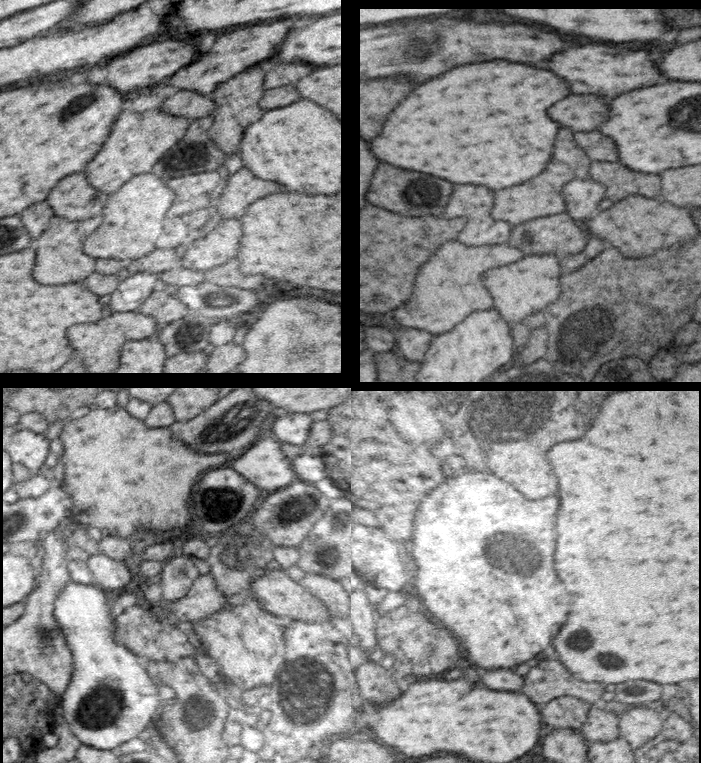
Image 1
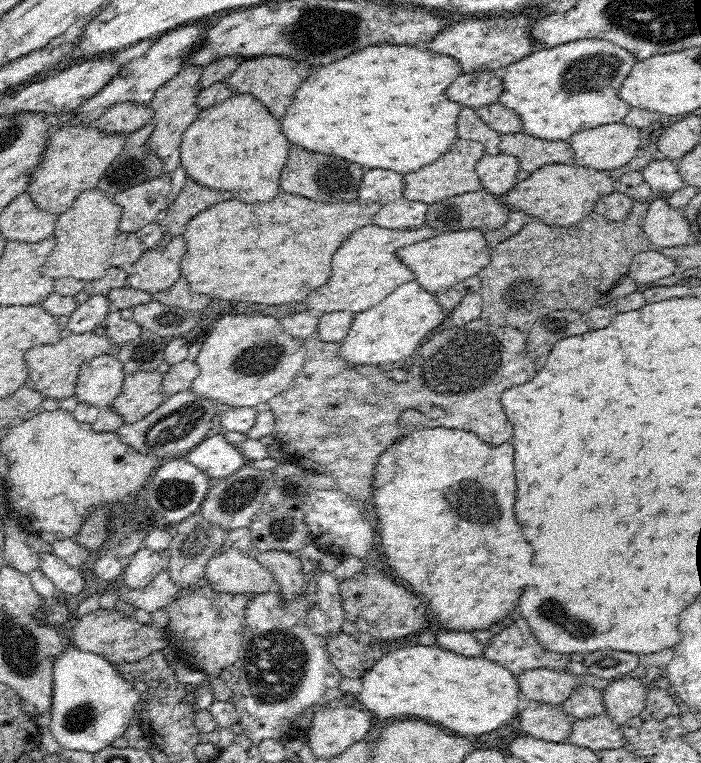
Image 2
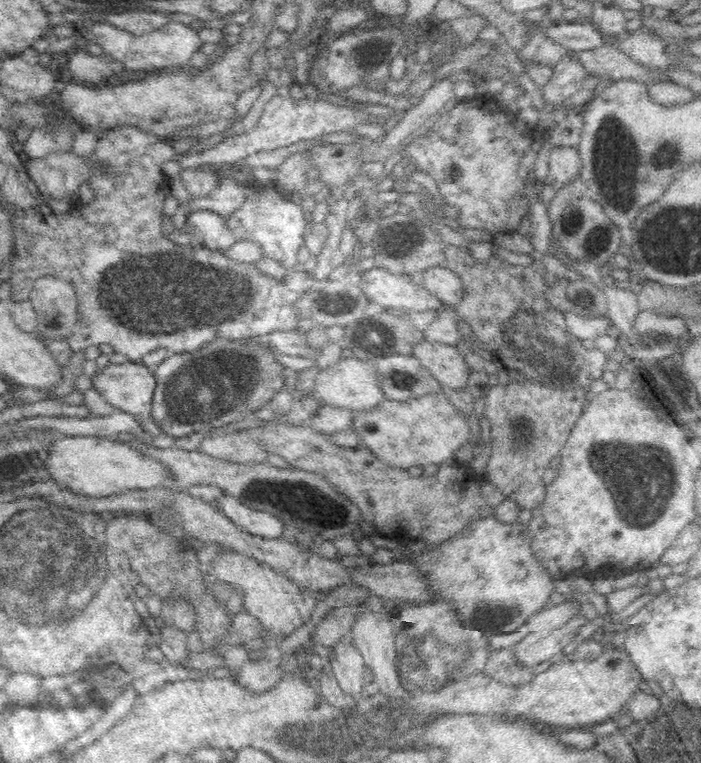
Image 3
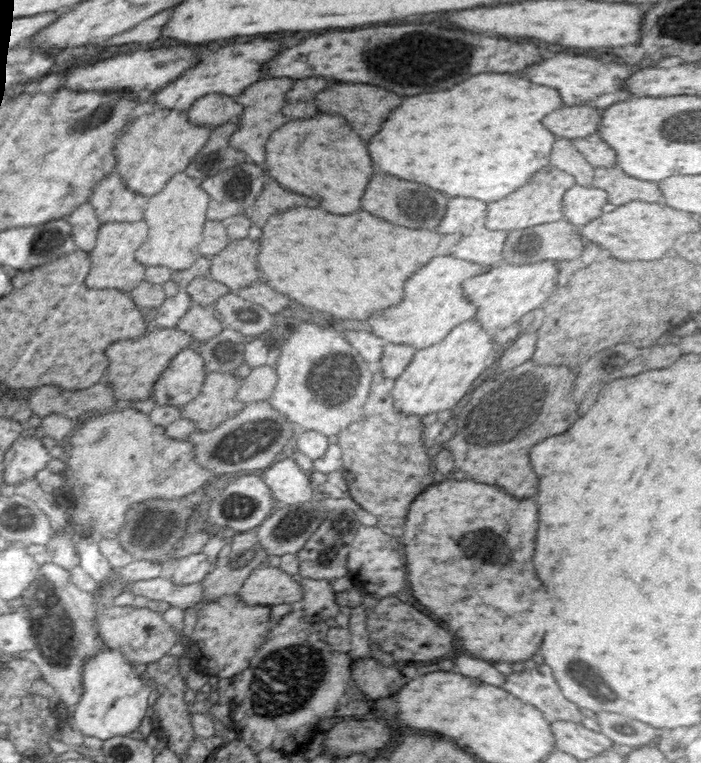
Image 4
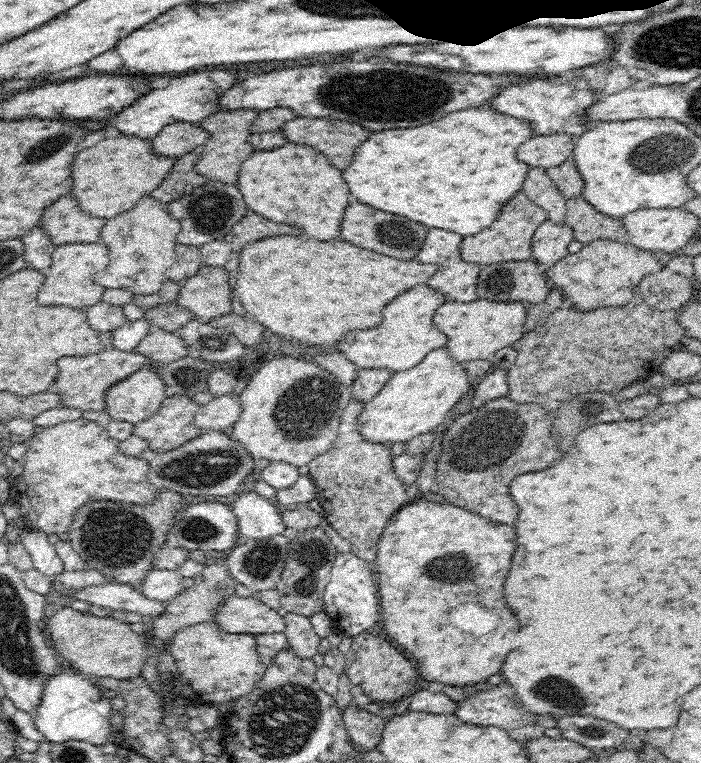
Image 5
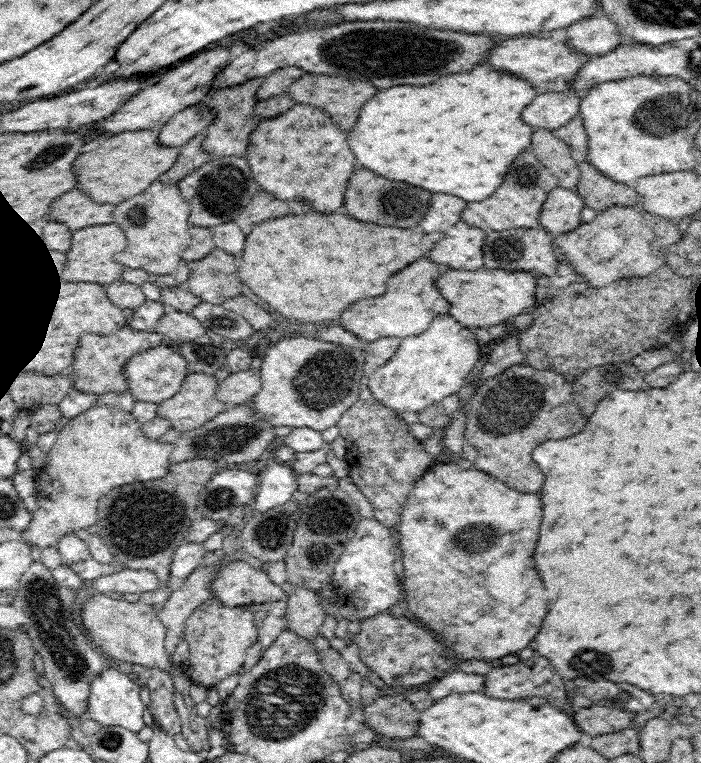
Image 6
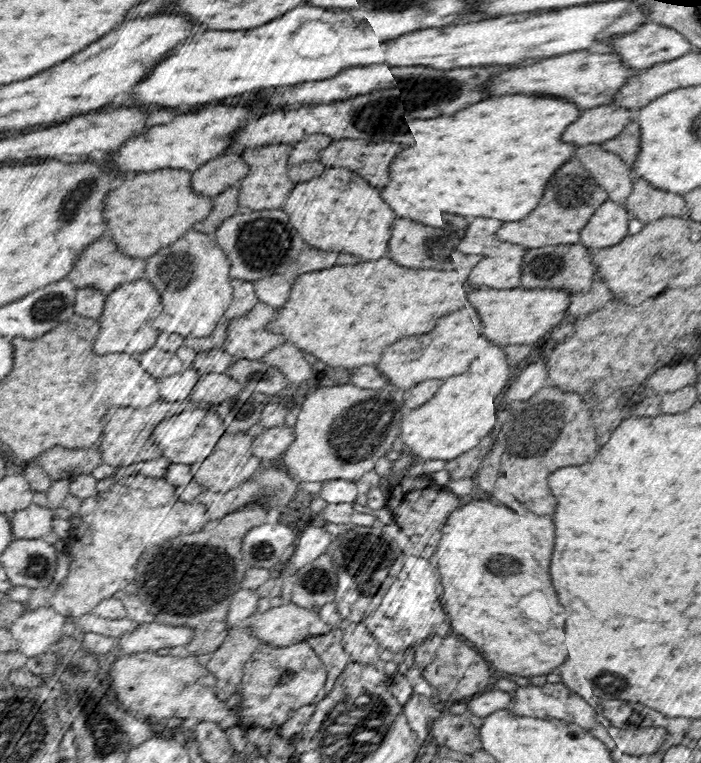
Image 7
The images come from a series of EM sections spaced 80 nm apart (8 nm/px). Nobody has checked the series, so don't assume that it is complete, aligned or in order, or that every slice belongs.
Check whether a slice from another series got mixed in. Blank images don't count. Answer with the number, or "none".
3

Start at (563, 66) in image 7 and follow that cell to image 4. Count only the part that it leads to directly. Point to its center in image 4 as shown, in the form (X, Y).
(584, 82)

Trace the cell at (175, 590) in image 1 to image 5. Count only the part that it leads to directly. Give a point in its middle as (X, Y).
(162, 585)

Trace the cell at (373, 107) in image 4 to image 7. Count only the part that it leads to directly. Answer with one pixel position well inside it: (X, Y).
(370, 159)

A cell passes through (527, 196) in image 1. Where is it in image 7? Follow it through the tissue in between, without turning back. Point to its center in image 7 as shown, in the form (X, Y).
(554, 224)

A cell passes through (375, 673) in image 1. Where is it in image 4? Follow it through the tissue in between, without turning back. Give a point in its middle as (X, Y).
(378, 681)

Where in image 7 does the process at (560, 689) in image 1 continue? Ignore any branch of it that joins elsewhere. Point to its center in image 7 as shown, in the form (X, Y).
(554, 701)

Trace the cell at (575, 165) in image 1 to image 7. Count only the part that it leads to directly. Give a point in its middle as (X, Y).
(616, 178)

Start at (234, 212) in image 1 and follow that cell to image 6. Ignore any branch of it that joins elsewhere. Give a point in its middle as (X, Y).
(264, 207)

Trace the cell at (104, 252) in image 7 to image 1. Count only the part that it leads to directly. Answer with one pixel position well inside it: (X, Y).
(71, 198)

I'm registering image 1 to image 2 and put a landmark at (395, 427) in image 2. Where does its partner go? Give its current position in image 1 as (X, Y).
(437, 466)

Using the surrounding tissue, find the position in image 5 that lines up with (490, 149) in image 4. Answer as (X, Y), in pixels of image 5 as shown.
(473, 182)

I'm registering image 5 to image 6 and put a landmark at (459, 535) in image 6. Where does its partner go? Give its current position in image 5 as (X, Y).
(427, 562)

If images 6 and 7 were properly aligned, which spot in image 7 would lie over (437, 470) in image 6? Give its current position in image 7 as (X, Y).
(470, 510)

